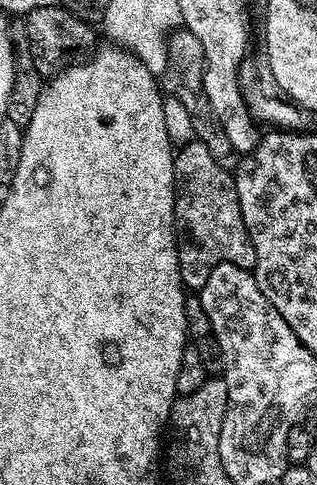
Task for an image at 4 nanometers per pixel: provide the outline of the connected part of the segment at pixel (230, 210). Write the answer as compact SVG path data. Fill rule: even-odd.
M192 140L176 151L173 160L173 217L177 235L177 259L181 283L186 291L199 292L207 276L219 264L235 264L252 271L255 248L243 224L233 174L225 171L222 159L211 156L207 144Z

